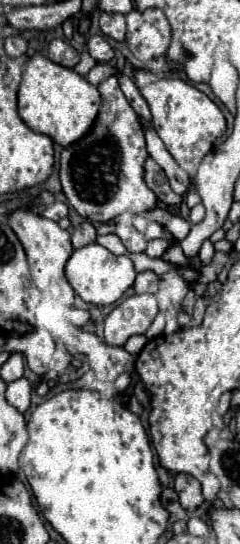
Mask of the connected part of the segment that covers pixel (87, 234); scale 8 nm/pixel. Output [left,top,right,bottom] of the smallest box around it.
[71,220,97,248]

